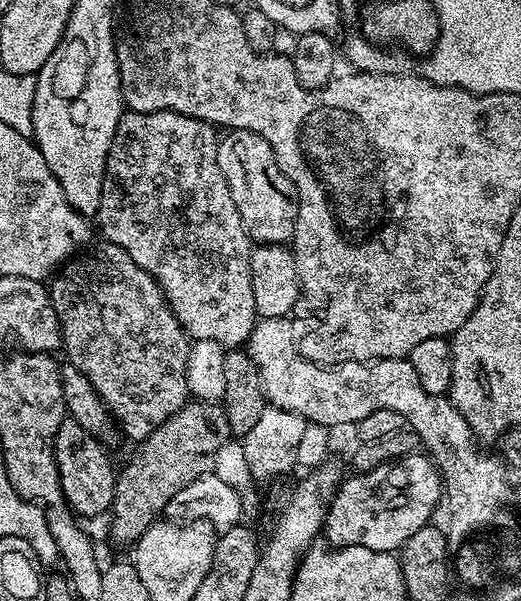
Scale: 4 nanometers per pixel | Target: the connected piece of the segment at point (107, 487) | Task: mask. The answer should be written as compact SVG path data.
M65 418L55 433L53 452L57 458L57 468L61 477L61 491L65 494L68 506L78 516L101 515L110 510L113 499L117 496L118 472L113 471L113 463L107 452L101 448L102 440L92 435L79 421Z

